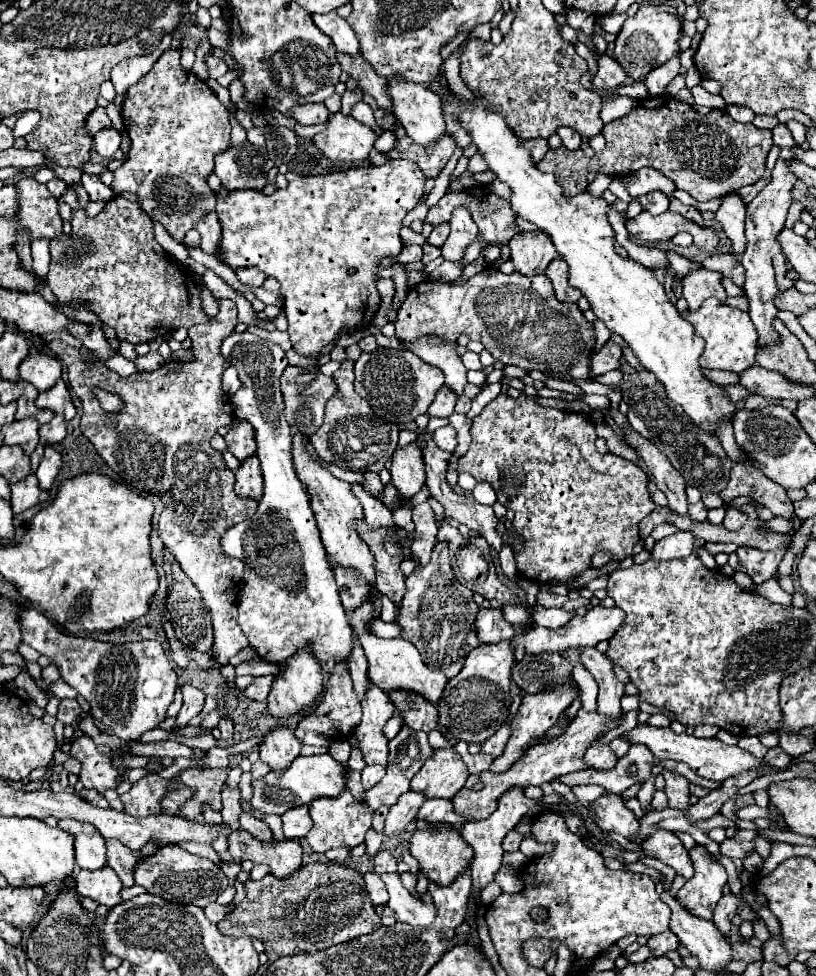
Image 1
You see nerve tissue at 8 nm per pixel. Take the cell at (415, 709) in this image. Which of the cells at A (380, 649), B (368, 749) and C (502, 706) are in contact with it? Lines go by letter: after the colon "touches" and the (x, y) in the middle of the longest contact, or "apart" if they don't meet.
A: touches (415, 692)
B: touches (391, 702)
C: touches (437, 716)

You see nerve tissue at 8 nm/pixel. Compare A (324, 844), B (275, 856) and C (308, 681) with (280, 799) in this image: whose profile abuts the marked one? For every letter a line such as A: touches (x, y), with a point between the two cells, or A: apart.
A: touches (328, 797)
B: apart
C: apart

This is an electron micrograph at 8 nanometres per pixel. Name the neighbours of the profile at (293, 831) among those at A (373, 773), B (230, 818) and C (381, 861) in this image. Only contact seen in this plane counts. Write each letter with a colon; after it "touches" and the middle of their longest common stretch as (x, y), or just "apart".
A: apart
B: apart
C: apart

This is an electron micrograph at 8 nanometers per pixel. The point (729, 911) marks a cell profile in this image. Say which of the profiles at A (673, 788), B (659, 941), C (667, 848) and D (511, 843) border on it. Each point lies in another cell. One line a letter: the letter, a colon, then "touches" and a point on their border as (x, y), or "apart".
A: apart
B: apart
C: apart
D: apart

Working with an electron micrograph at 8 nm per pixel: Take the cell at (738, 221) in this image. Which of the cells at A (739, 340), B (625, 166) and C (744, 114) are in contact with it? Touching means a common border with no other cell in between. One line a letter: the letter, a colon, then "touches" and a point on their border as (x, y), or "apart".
A: apart
B: touches (729, 193)
C: apart

